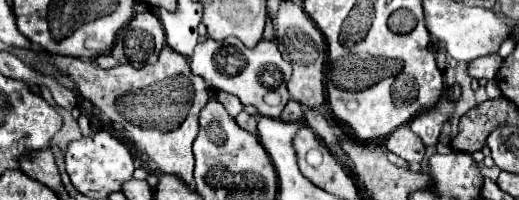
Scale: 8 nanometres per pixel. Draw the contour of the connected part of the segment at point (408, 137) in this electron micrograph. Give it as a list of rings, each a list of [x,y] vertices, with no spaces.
[[[404,124],[400,128],[396,128],[388,138],[386,138],[386,148],[390,152],[394,152],[396,156],[404,158],[410,166],[418,168],[418,164],[424,158],[424,144],[420,142],[420,138]]]

